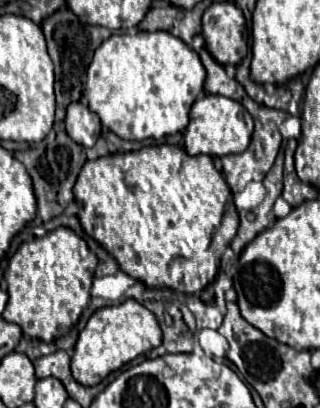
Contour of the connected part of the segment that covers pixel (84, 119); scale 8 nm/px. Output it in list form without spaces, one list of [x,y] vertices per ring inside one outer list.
[[[70,103],[66,111],[66,133],[80,145],[92,147],[100,135],[100,119],[82,103]]]

